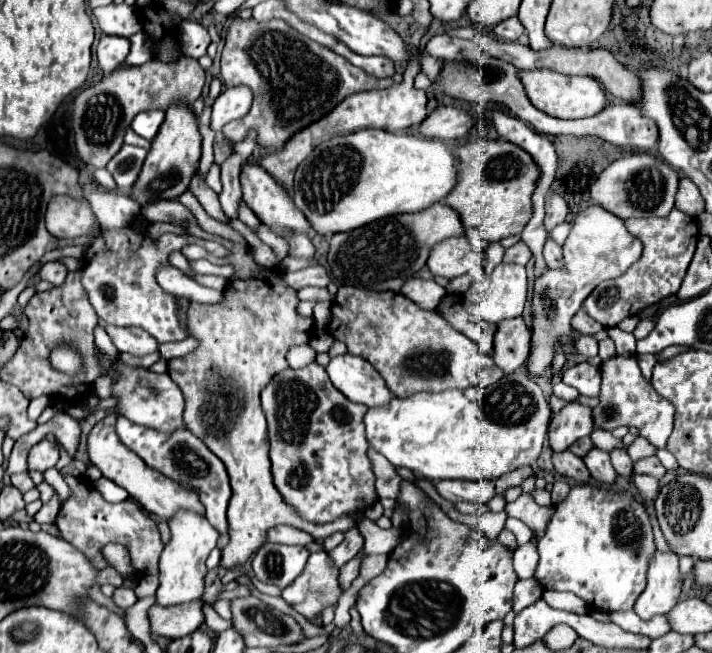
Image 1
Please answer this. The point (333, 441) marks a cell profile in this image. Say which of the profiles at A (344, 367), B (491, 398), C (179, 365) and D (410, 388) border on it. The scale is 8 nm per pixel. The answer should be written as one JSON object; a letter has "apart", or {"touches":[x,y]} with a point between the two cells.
{"A":{"touches":[341,391]},"B":{"touches":[364,428]},"C":{"touches":[270,462]},"D":"apart"}

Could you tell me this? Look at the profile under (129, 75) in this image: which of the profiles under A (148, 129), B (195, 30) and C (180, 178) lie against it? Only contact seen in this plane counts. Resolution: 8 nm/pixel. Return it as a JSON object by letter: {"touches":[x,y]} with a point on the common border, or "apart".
{"A":{"touches":[144,111]},"B":{"touches":[190,56]},"C":{"touches":[177,103]}}

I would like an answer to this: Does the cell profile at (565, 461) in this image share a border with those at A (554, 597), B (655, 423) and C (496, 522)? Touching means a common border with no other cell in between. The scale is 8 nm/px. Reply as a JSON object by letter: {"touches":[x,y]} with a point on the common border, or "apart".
{"A":"apart","B":"apart","C":"apart"}

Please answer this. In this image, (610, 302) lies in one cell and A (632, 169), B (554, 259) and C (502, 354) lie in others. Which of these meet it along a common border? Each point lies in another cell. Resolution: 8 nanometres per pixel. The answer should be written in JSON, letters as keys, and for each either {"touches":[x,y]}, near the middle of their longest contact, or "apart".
{"A":{"touches":[649,216]},"B":"apart","C":"apart"}

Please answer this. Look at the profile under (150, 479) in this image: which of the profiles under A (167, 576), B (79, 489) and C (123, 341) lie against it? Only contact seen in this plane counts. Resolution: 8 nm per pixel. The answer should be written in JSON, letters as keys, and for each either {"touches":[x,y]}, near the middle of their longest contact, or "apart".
{"A":{"touches":[185,509]},"B":{"touches":[143,508]},"C":"apart"}

